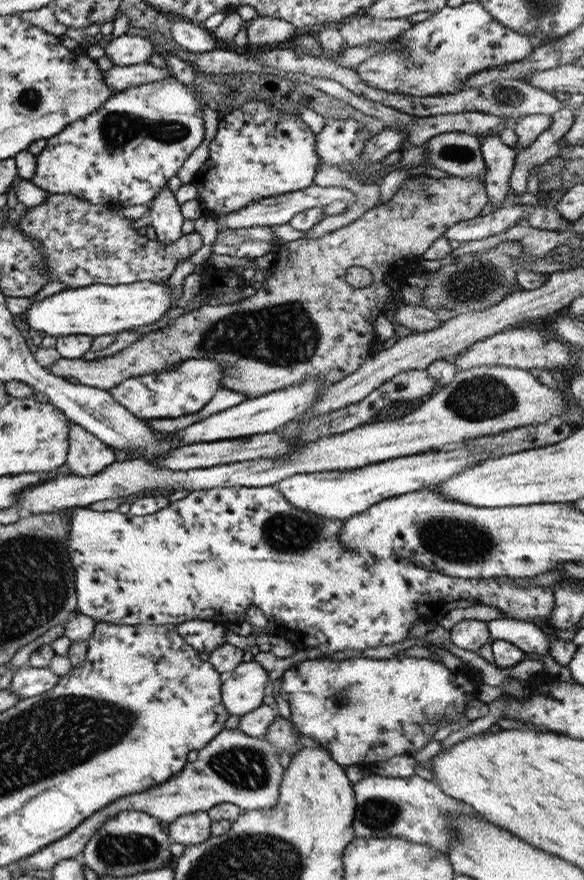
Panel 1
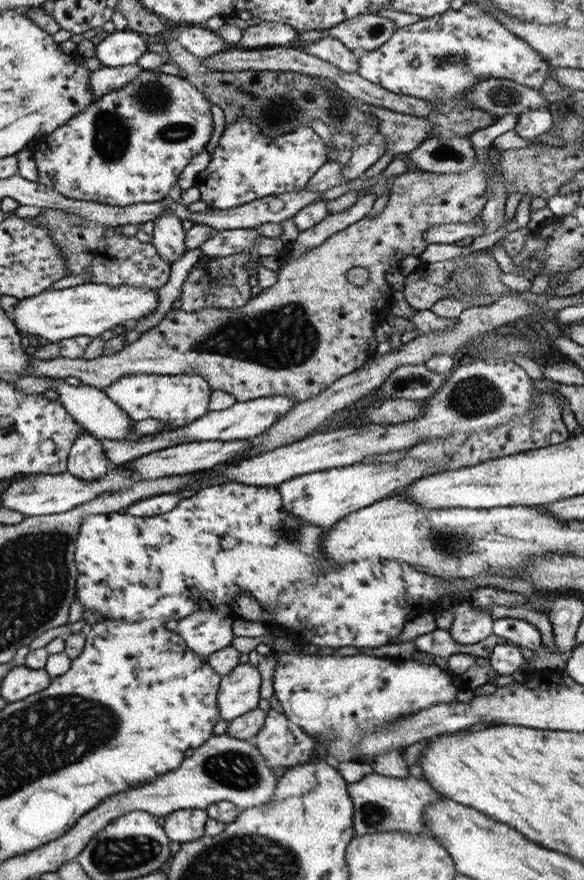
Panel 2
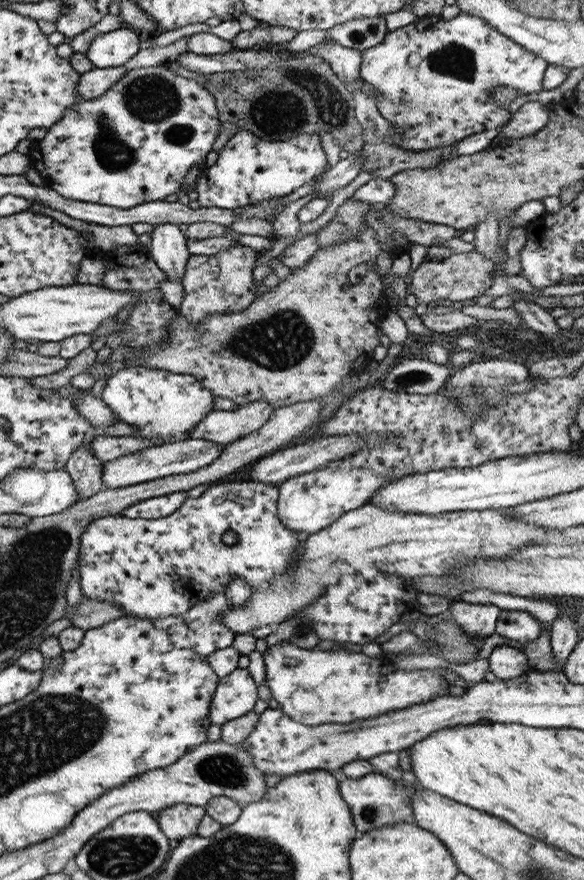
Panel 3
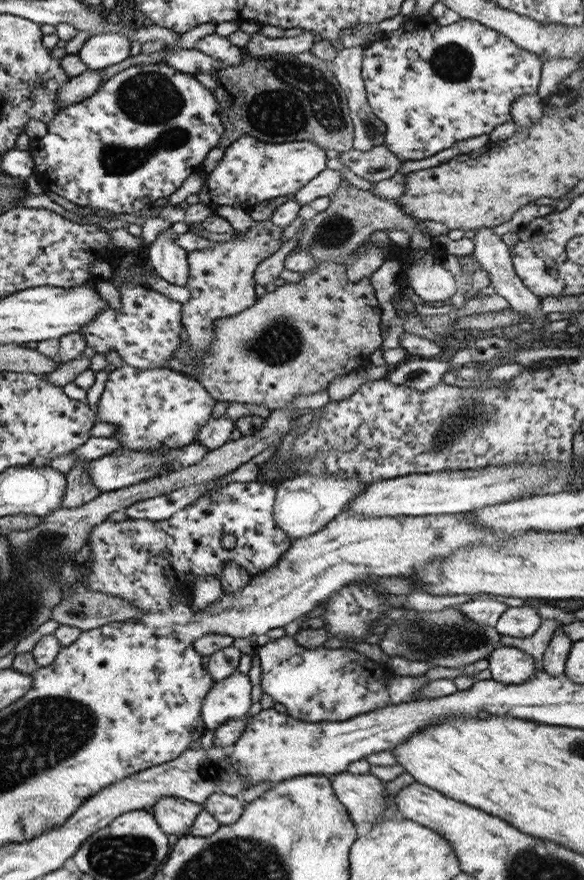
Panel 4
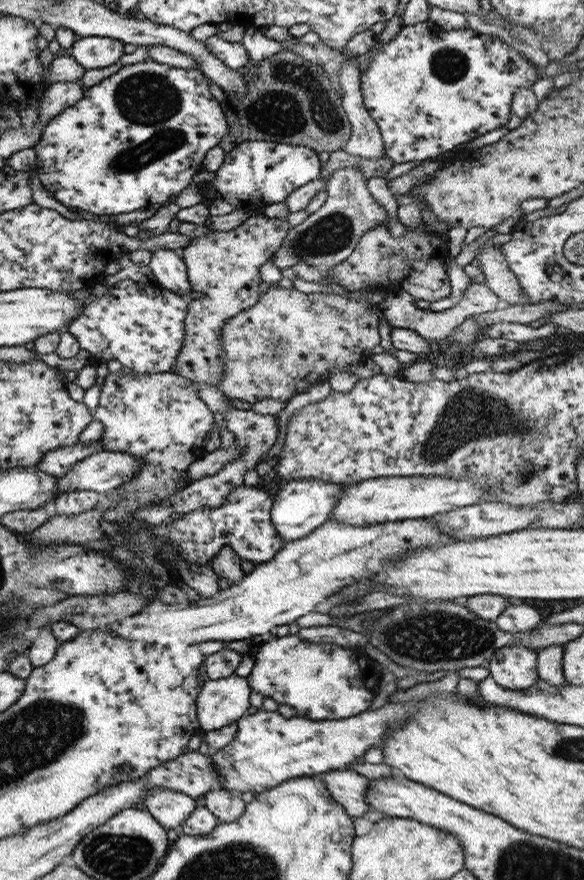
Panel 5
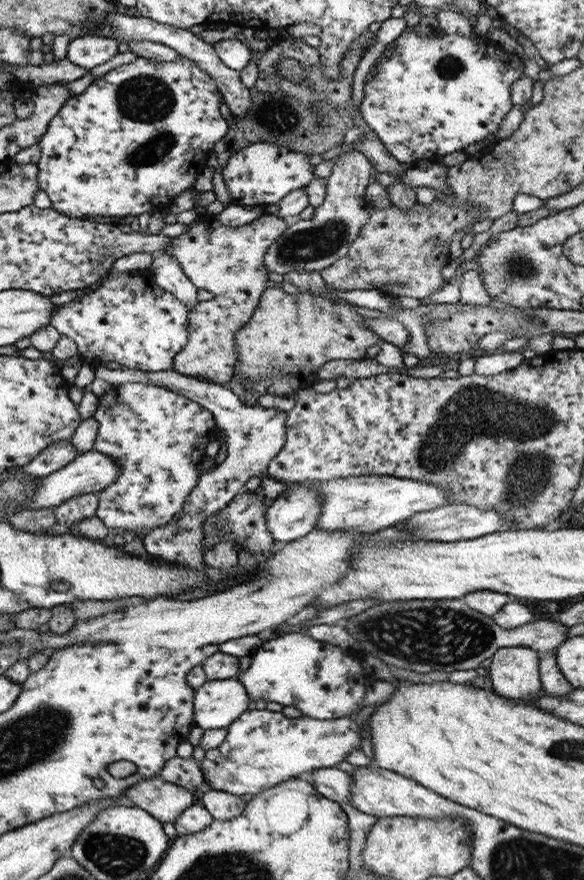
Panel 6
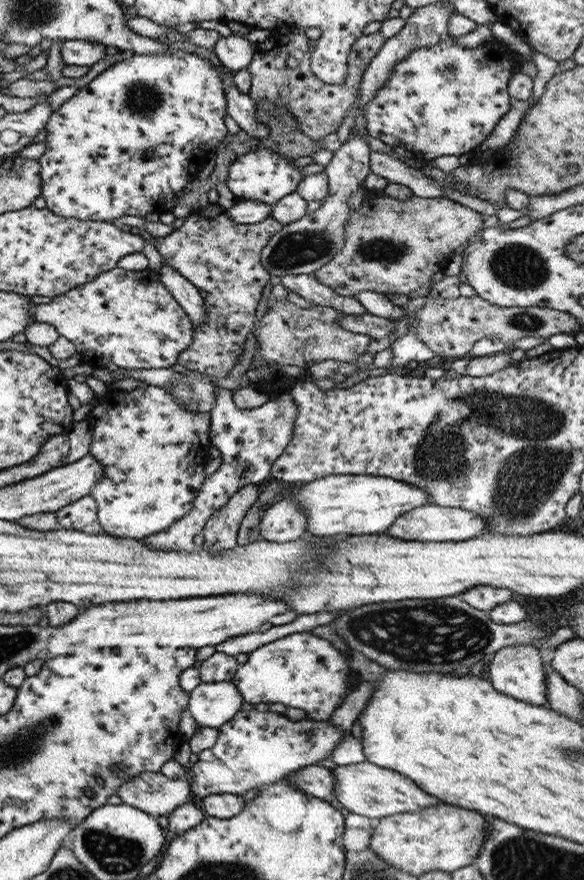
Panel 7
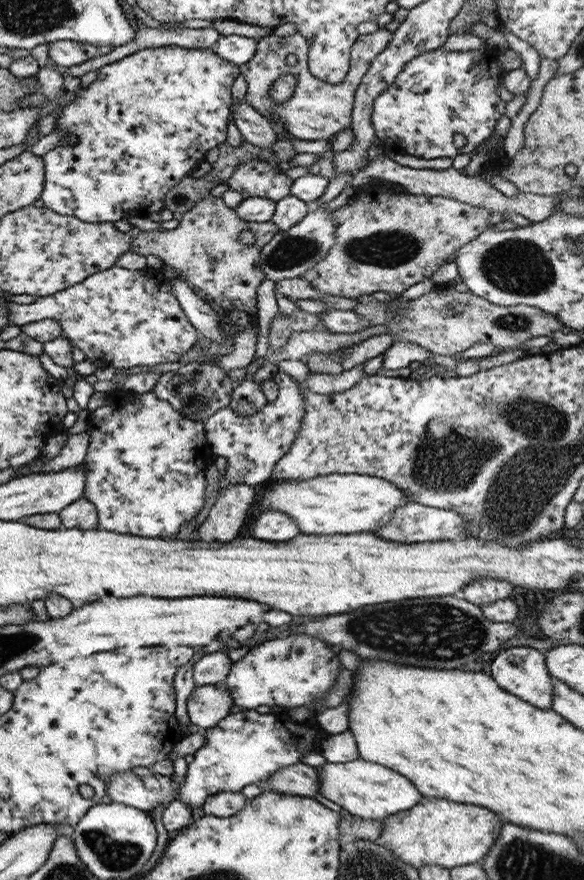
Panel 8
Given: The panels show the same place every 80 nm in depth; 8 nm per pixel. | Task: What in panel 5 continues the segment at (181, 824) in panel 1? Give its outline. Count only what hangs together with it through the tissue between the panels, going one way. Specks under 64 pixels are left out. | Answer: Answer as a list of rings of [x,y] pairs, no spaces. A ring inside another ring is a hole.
[[[168,788],[148,790],[140,803],[166,831],[178,830],[186,816],[191,814],[193,808],[196,808],[195,800],[192,797]]]

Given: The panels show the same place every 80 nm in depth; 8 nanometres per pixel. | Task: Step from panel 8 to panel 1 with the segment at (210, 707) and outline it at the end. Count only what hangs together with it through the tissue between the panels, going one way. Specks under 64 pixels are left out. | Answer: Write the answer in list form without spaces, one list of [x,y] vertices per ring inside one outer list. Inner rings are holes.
[[[250,660],[241,661],[229,674],[222,676],[220,697],[230,715],[243,716],[263,702],[263,689],[269,682],[263,666]]]

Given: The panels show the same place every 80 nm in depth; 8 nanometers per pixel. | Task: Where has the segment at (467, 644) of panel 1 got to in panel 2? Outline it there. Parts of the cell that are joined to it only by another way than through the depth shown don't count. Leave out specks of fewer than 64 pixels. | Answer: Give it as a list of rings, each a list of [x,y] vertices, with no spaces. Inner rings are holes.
[[[465,601],[448,607],[453,616],[448,633],[457,644],[473,644],[492,633],[493,620],[481,609]]]

